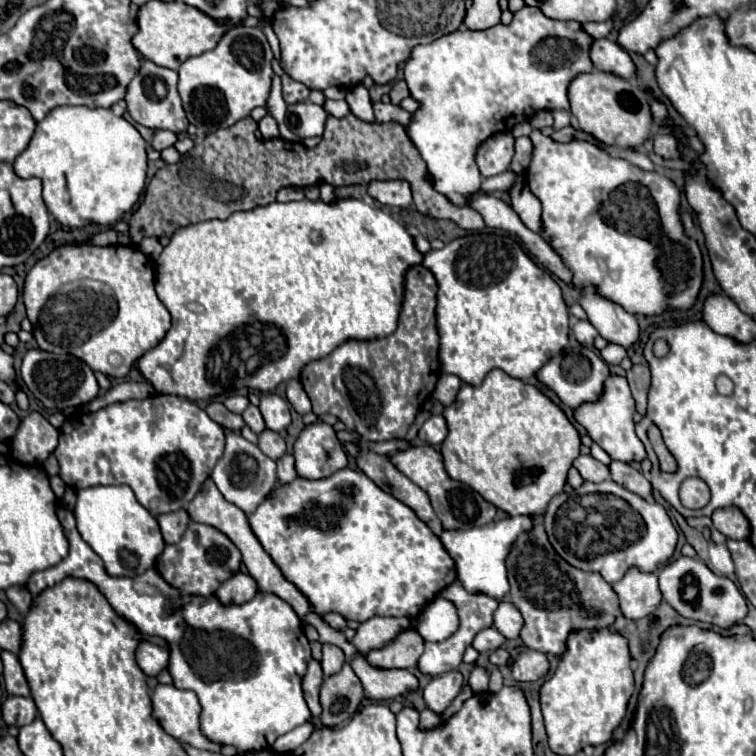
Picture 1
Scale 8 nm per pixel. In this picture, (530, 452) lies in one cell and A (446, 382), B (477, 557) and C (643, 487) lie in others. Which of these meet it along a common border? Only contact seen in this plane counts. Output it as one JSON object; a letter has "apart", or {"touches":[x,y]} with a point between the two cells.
{"A":{"touches":[455,396]},"B":{"touches":[519,515]},"C":"apart"}

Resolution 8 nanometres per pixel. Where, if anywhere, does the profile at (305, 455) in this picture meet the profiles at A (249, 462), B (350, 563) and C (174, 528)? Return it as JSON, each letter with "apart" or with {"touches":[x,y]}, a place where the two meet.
{"A":"apart","B":{"touches":[321,478]},"C":"apart"}

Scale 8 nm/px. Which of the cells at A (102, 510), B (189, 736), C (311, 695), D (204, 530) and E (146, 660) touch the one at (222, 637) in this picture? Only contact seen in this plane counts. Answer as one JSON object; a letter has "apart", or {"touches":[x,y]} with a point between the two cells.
{"A":{"touches":[100,557]},"B":{"touches":[200,714]},"C":{"touches":[302,690]},"D":{"touches":[179,590]},"E":{"touches":[168,657]}}

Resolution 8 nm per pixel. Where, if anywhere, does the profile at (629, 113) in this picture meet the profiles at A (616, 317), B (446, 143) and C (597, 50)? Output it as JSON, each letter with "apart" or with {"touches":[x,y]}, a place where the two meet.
{"A":"apart","B":{"touches":[569,84]},"C":{"touches":[614,73]}}

